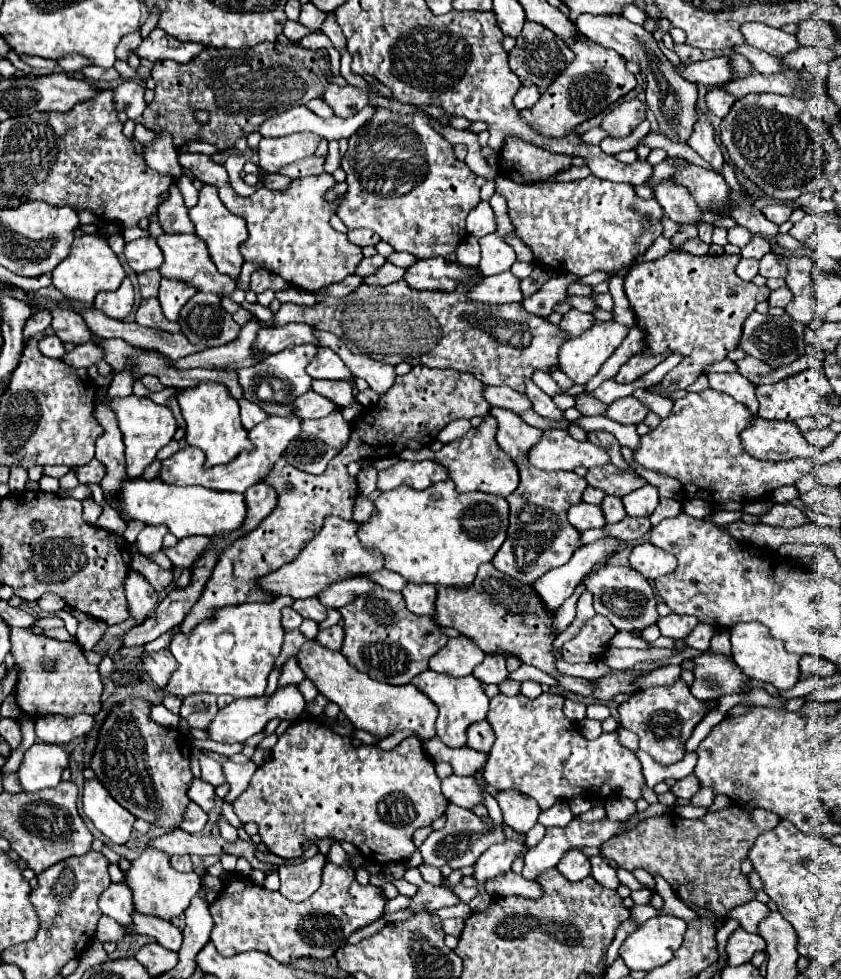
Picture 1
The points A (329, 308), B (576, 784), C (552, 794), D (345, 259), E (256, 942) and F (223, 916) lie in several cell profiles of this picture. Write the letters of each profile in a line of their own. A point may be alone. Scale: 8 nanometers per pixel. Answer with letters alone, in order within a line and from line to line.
A
B C
D
E F

